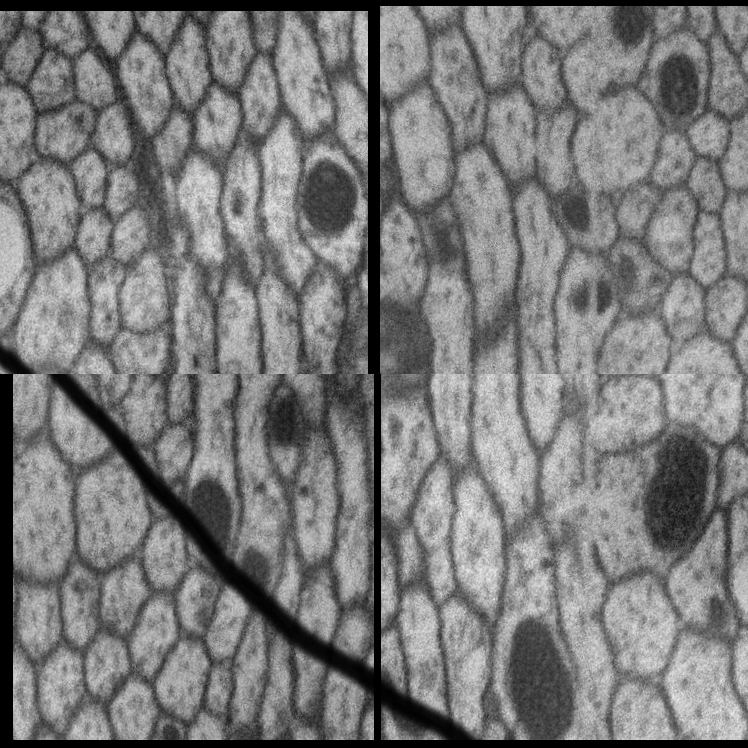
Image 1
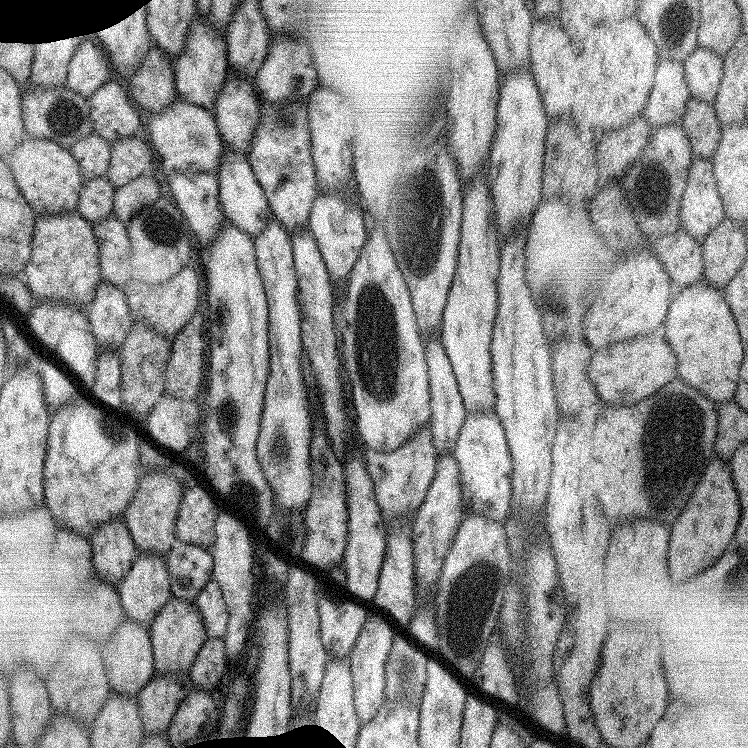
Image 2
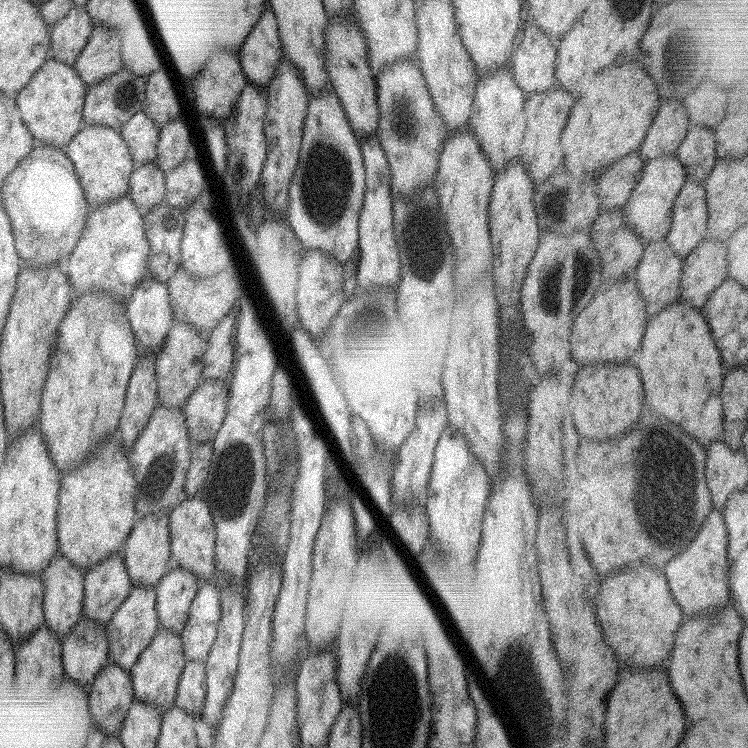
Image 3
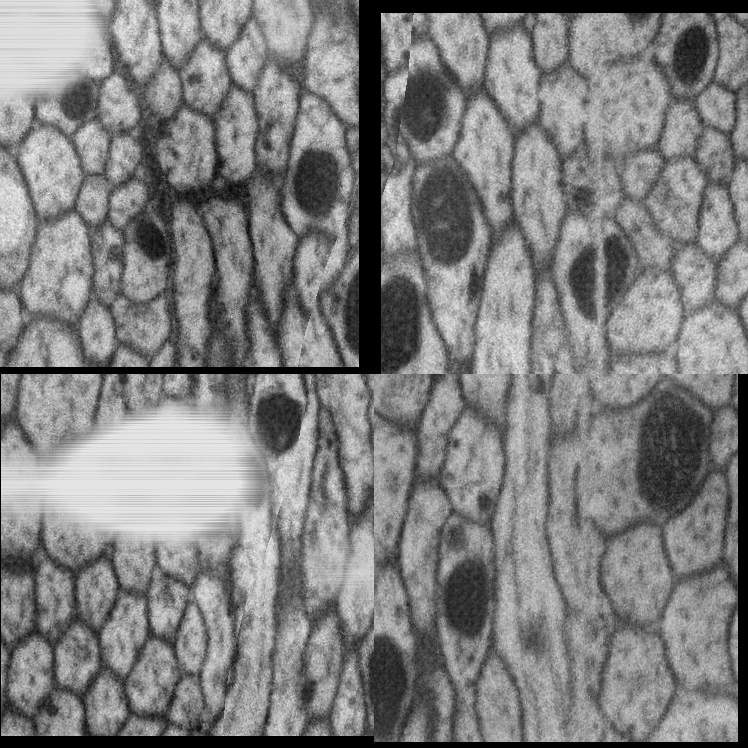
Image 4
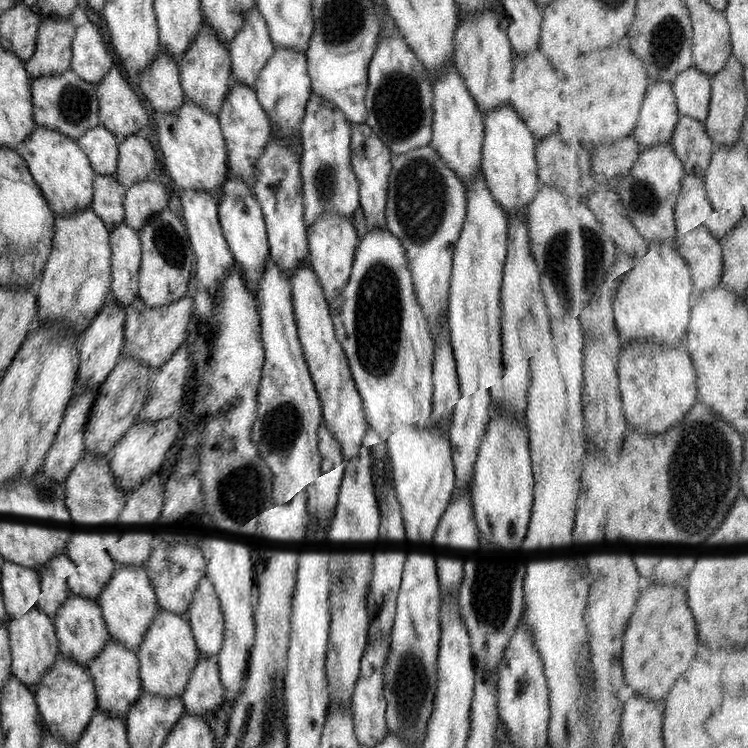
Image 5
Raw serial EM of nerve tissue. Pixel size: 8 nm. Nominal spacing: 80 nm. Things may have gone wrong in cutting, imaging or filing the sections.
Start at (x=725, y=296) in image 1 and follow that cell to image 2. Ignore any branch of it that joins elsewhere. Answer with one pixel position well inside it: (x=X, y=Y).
(x=725, y=252)

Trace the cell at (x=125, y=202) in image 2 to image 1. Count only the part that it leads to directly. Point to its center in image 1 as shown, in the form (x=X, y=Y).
(x=129, y=239)

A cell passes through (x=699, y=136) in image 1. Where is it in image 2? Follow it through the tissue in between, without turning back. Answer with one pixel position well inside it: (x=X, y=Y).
(x=704, y=71)

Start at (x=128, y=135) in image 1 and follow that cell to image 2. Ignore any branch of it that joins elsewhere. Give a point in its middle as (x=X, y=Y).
(x=114, y=119)

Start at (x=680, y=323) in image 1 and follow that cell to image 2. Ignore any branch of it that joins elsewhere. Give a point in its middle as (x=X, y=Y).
(x=684, y=258)

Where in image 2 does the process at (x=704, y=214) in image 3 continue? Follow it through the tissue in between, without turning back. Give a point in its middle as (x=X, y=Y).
(x=703, y=211)

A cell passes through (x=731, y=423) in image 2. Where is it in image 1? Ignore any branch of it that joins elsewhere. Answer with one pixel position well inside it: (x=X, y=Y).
(x=740, y=471)

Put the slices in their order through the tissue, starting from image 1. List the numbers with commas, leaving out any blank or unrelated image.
1, 3, 4, 5, 2

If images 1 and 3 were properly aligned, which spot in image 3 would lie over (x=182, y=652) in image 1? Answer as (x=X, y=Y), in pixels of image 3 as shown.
(x=158, y=657)

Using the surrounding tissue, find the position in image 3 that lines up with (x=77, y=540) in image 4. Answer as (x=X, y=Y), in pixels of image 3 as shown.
(x=90, y=528)

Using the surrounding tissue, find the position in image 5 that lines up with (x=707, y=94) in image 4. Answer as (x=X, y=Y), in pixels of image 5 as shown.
(x=681, y=91)

